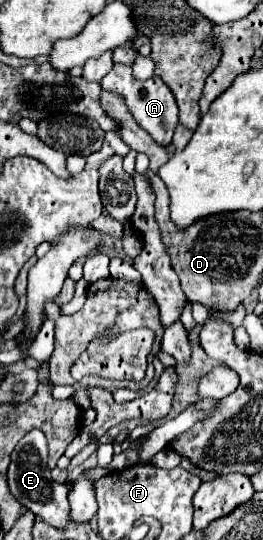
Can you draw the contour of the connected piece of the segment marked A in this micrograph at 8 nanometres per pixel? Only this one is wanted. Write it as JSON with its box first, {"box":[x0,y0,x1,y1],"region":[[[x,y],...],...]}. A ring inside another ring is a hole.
{"box":[101,65,179,147],"region":[[[113,65],[113,69],[101,79],[101,87],[107,91],[121,93],[125,97],[125,103],[133,115],[133,119],[155,139],[157,145],[167,147],[171,143],[171,137],[175,133],[175,127],[179,123],[179,109],[175,103],[175,97],[171,95],[171,89],[163,83],[159,77],[151,77],[147,81],[139,81],[131,75],[131,67],[127,65]]]}

